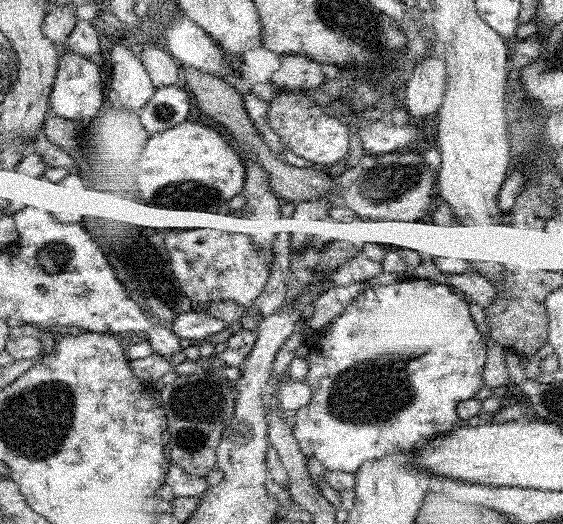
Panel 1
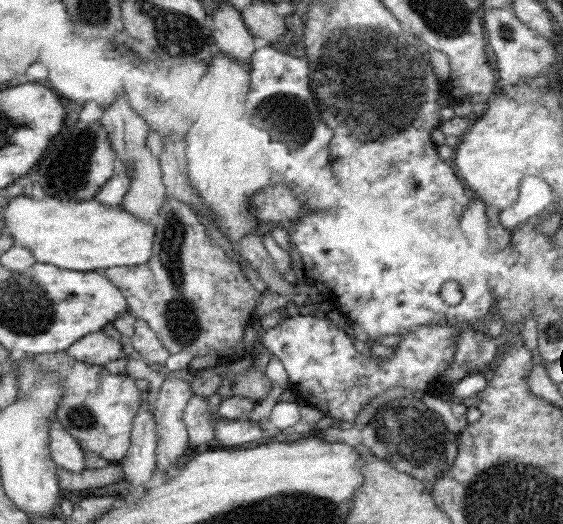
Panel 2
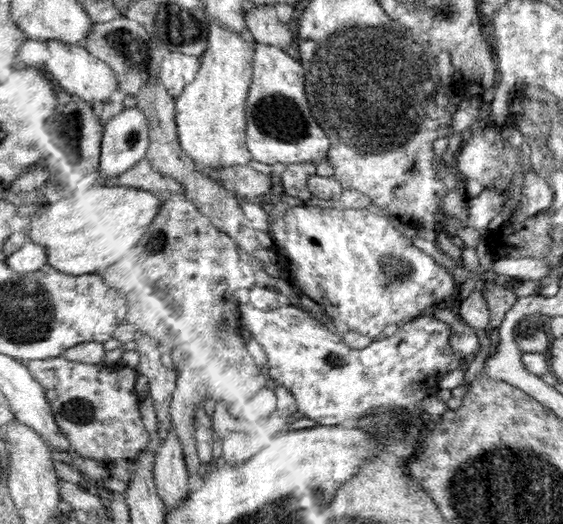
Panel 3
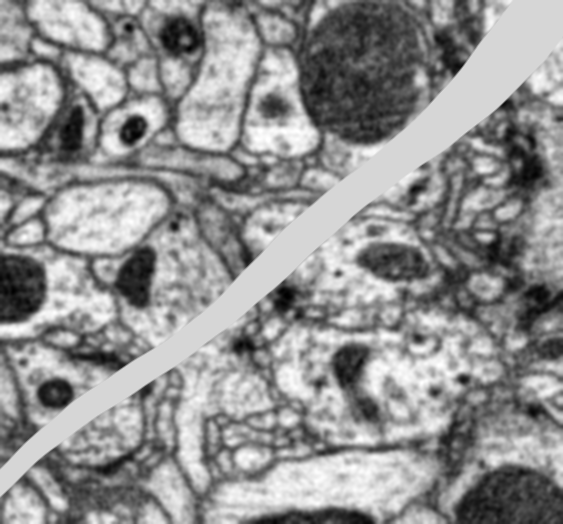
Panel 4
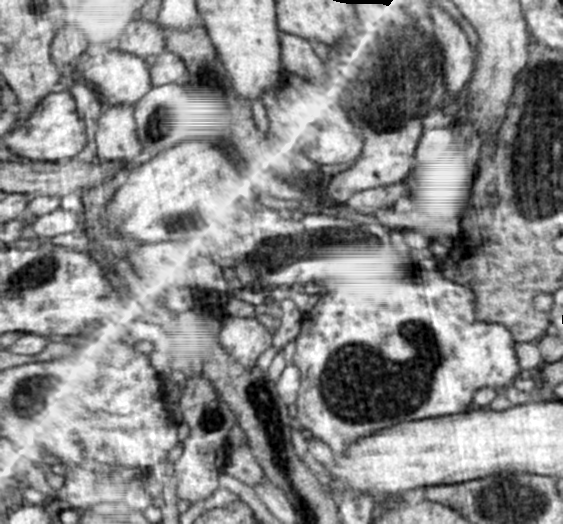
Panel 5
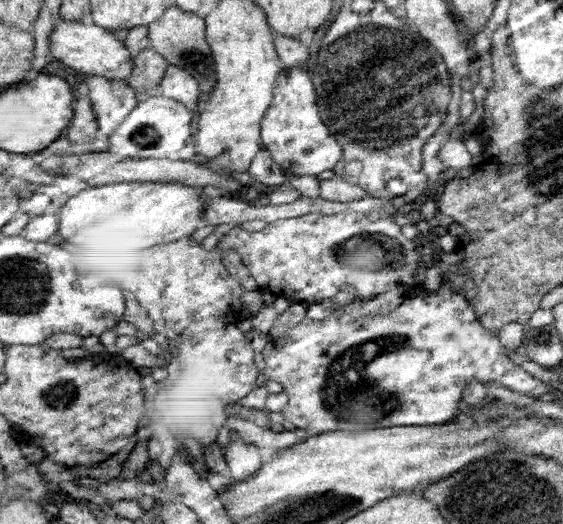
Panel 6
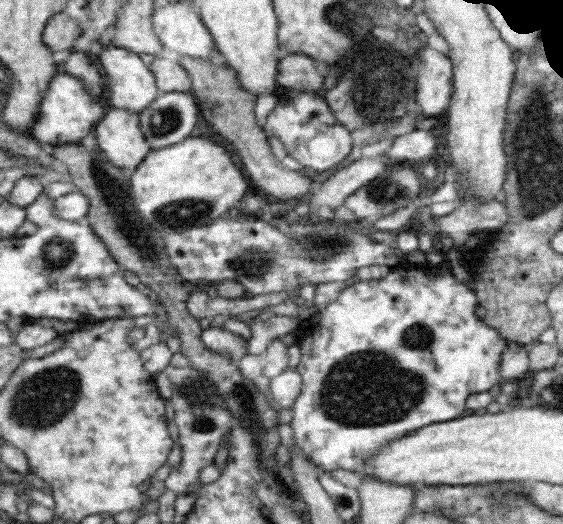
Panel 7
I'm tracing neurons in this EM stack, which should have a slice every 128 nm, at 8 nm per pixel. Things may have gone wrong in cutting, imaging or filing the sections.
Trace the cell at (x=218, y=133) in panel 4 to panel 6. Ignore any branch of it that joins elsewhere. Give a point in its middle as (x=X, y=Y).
(x=230, y=130)

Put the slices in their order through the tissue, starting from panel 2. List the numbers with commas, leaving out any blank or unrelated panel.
2, 3, 4, 6, 5, 7, 1

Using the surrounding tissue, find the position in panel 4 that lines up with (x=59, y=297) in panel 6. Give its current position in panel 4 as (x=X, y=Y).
(x=51, y=294)

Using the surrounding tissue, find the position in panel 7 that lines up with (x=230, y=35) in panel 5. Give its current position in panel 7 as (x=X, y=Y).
(x=234, y=54)

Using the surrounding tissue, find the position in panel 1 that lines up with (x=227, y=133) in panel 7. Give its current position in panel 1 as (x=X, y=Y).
(x=220, y=128)

